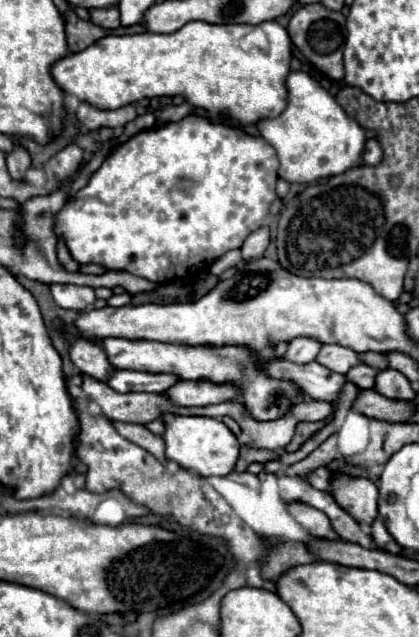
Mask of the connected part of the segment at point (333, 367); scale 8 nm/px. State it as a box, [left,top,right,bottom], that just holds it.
[316,345,362,373]

